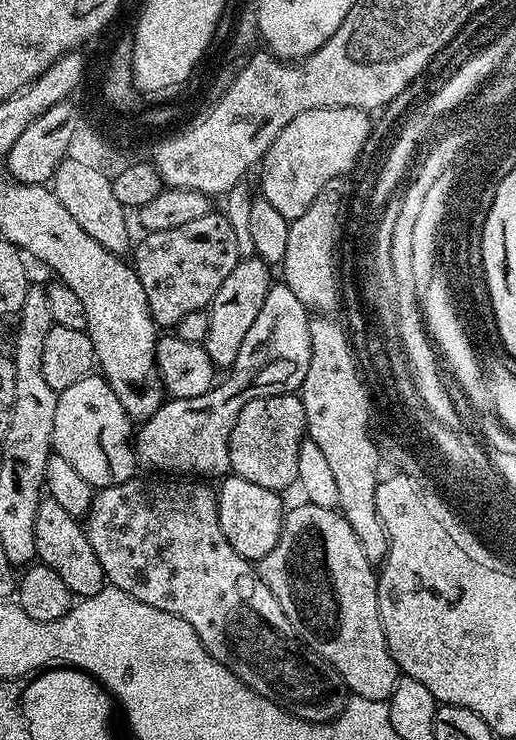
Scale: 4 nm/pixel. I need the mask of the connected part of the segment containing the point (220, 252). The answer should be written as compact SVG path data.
M223 214L194 218L194 222L174 226L174 230L144 232L141 237L137 244L135 241L130 263L138 274L138 282L142 282L142 290L146 290L153 320L164 330L175 329L186 314L205 311L214 294L218 294L218 286L226 282L230 270L242 259L234 229Z

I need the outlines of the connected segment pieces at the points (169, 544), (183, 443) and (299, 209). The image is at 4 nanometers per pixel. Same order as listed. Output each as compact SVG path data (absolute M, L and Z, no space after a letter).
M176 478L140 479L99 489L83 521L90 546L94 546L98 562L102 562L105 581L146 606L182 617L194 634L198 634L209 654L263 700L274 702L291 716L315 724L338 720L346 703L344 679L300 639L291 615L278 606L278 598L274 598L270 586L262 582L257 565L242 558L242 554L226 542L226 534L222 534L218 522L216 492L208 489L204 482L188 485L179 484L181 481Z
M283 282L273 283L254 324L250 326L249 333L242 338L241 349L238 350L236 359L225 375L227 378L223 377L206 394L195 398L167 399L155 414L143 421L134 438L134 451L139 465L160 470L162 474L176 476L190 474L192 478L225 477L231 471L230 434L233 433L234 423L246 403L253 401L254 398L289 395L295 393L304 384L312 349L309 315L309 311L289 287Z
M319 108L298 114L294 122L280 131L264 155L259 190L262 196L289 222L306 214L306 206L318 198L326 182L352 172L355 147L363 128L362 117L352 108Z

